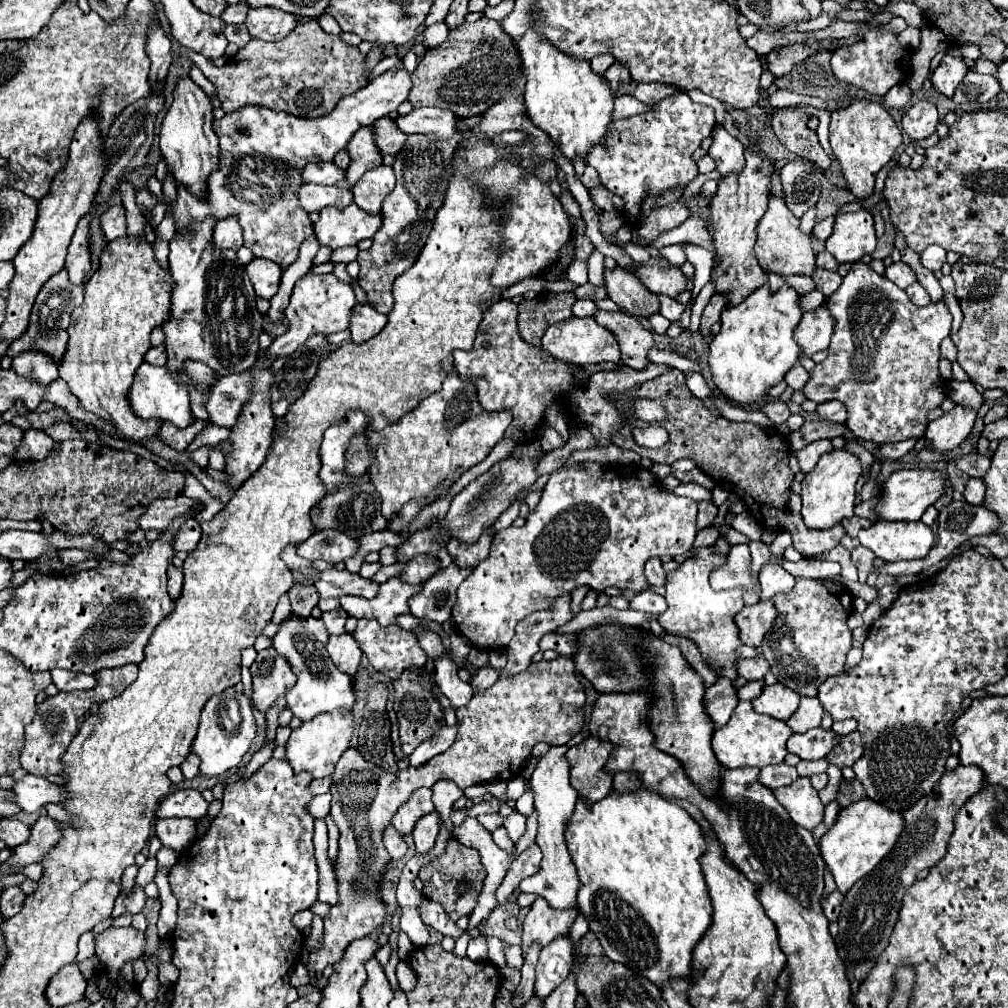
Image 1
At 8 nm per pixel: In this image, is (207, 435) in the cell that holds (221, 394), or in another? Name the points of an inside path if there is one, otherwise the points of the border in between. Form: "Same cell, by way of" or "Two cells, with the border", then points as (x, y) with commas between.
Two cells, with the border (209, 423), (218, 425), (218, 427), (231, 428)

